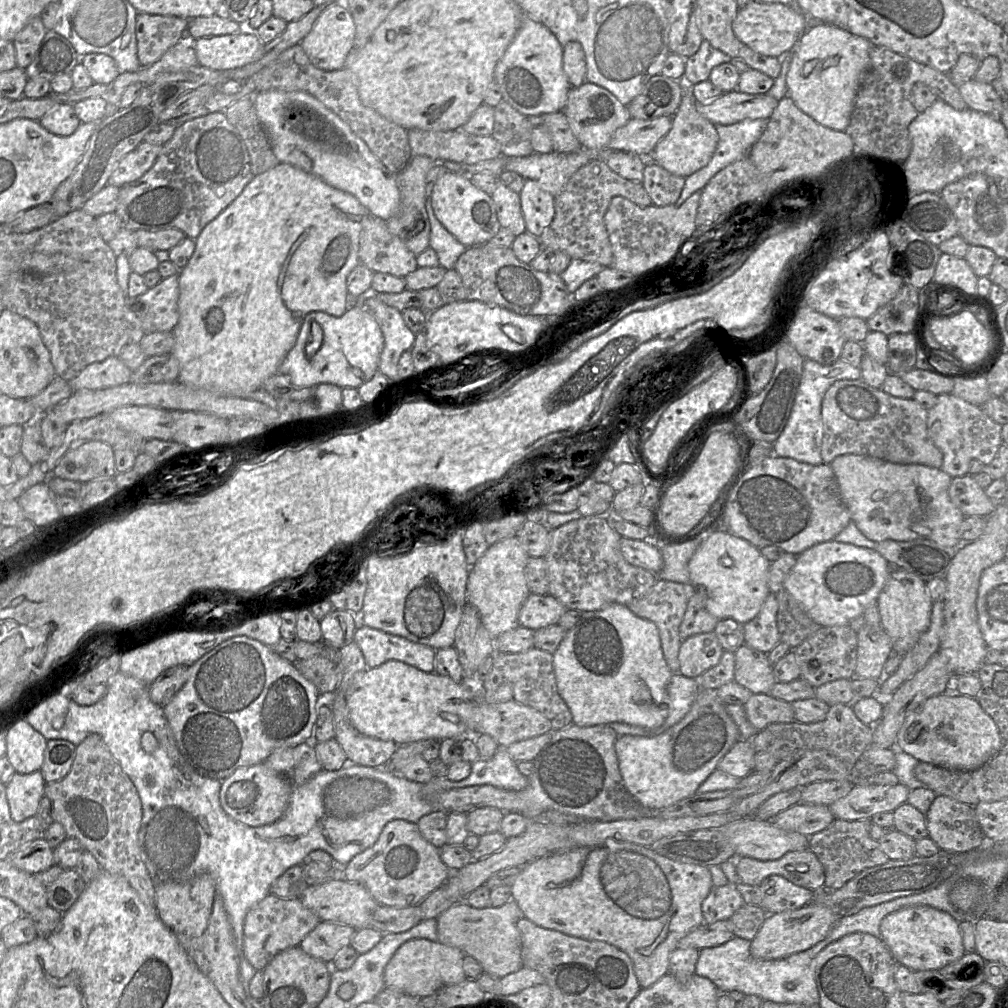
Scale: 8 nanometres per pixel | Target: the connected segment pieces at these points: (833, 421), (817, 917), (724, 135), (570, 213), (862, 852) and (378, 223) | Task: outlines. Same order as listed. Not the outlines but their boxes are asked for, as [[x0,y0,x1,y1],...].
[[821,380,943,468],[750,901,841,960],[673,119,767,207],[538,160,653,268],[808,819,890,892],[358,214,418,278]]

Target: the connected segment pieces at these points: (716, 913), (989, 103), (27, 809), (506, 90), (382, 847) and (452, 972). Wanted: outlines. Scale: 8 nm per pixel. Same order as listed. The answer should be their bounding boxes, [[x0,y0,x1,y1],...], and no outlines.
[[701,883,744,924],[958,79,1004,115],[5,771,46,822],[494,16,572,117],[344,819,451,908],[384,938,467,996]]

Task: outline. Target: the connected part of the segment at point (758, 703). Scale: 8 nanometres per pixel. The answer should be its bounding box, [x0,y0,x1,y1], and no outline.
[743,694,795,731]

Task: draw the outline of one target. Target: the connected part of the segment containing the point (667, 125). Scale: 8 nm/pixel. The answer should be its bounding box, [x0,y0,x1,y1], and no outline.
[607,116,672,158]

